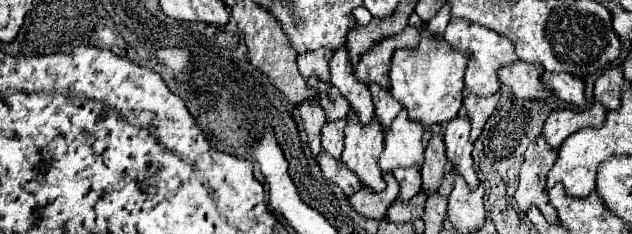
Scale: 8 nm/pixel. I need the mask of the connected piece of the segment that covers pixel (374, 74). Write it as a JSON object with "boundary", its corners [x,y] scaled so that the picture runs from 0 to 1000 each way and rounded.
{"boundary":[[[641,115],[634,141],[619,150],[593,184],[565,269],[562,312],[581,363],[593,346],[603,372],[616,372],[616,261],[625,209],[631,201],[657,201],[663,184],[663,150],[653,115]]]}

